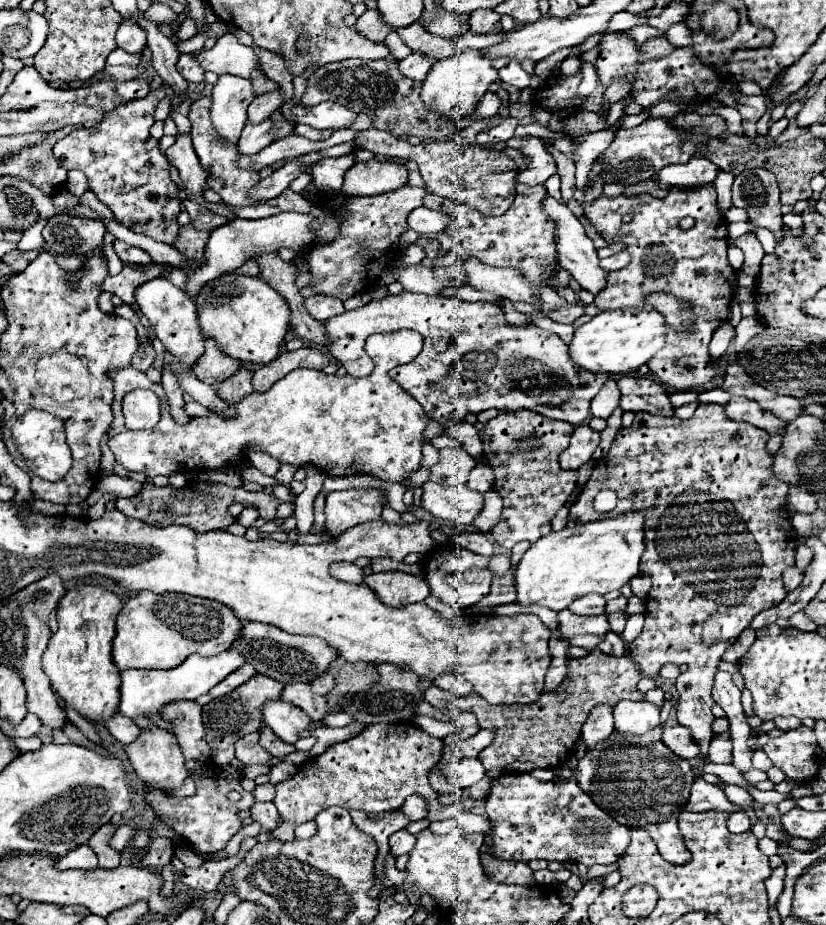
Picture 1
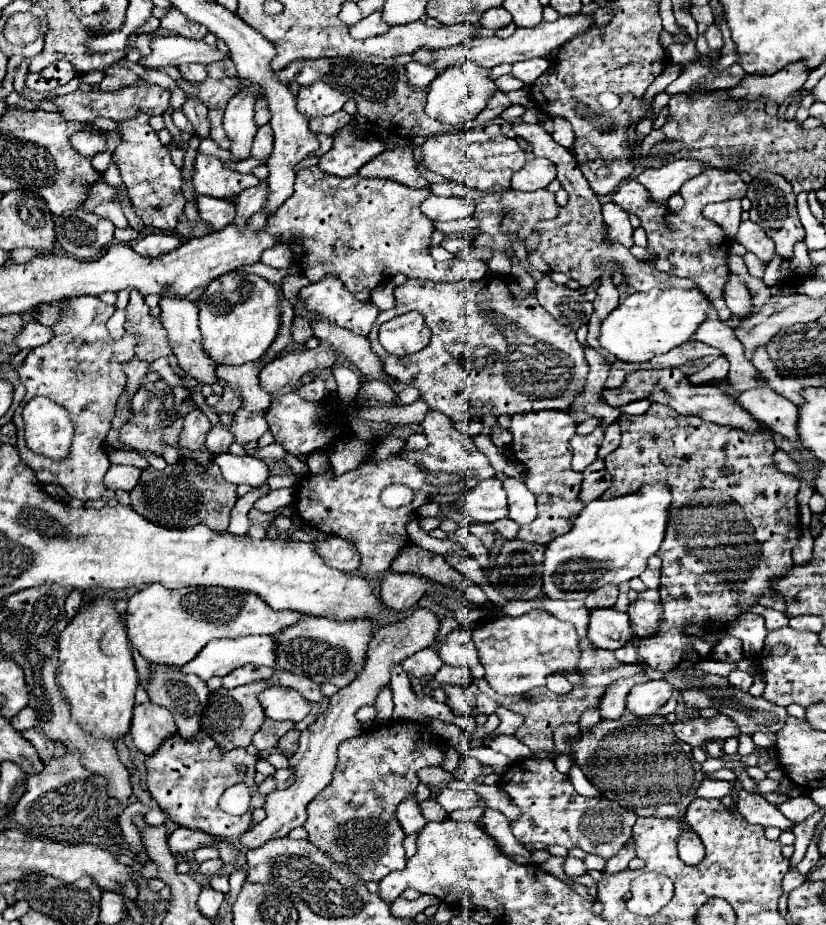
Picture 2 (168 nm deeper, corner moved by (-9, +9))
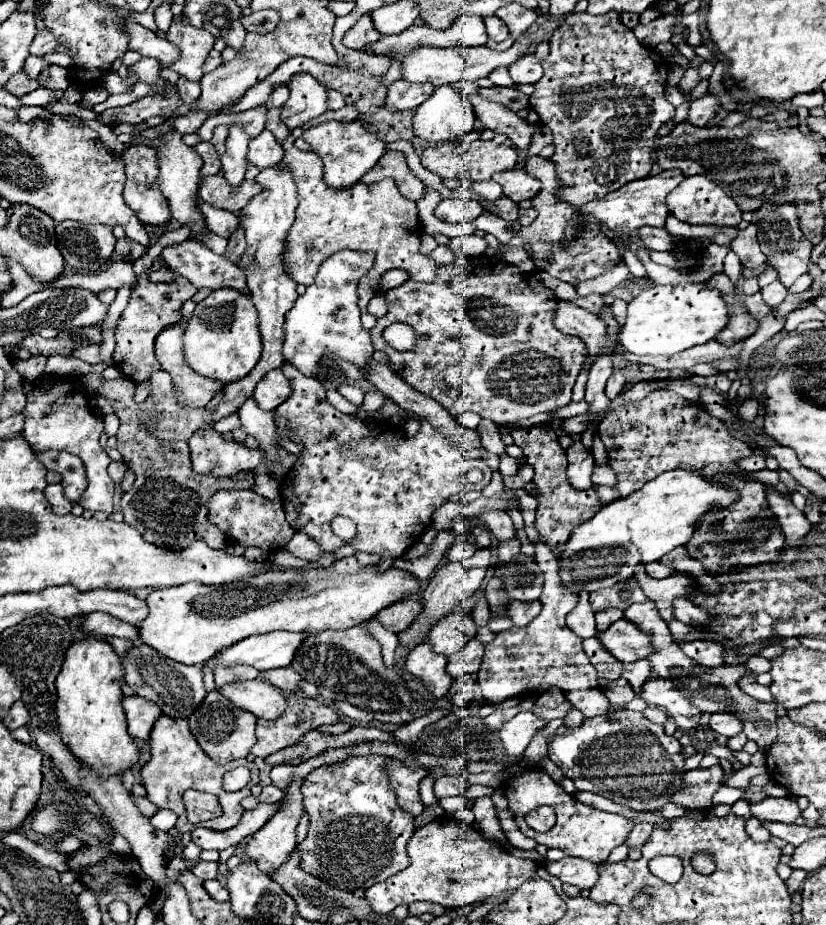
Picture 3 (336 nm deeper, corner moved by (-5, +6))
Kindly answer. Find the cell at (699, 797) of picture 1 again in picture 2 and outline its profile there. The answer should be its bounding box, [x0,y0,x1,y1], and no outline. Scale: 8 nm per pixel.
[736,790,792,830]

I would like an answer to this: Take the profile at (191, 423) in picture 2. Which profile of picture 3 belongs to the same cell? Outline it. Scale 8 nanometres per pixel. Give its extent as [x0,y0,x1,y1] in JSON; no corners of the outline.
[188,427,264,477]

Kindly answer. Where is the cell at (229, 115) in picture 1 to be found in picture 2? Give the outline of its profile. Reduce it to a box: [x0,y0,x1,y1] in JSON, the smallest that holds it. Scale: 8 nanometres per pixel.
[224,90,258,162]

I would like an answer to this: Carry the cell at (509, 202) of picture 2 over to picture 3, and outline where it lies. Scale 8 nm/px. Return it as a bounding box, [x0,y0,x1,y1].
[470,181,502,201]

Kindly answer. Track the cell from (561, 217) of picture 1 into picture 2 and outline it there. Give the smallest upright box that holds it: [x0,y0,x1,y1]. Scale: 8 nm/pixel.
[588,276,620,364]

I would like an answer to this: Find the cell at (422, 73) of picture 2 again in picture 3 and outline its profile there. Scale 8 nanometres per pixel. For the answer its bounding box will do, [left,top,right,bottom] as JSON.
[386,79,434,111]

